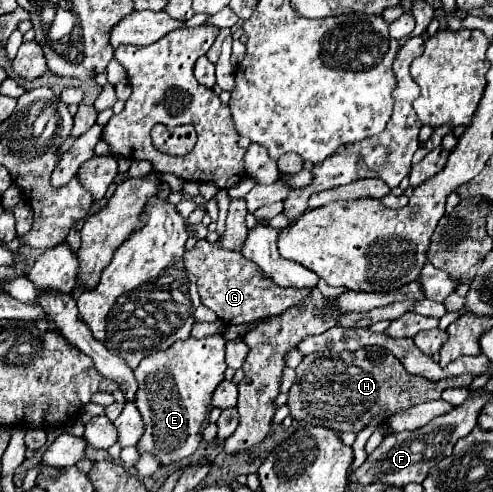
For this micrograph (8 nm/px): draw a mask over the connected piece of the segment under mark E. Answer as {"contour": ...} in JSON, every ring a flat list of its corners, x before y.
{"contour":[[222,335,206,339,190,337,140,361,134,369,138,381,134,403,144,419,144,435,136,443,138,453,154,455,160,465,182,463,188,455,194,455,202,441,200,435,208,425,214,389,224,379,224,345]]}

